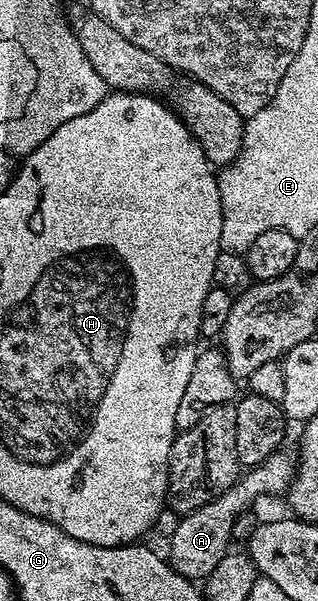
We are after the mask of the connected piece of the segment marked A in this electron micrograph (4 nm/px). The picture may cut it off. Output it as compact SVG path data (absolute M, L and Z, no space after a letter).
M277 449L272 455L268 455L268 459L264 459L264 463L243 472L228 491L179 520L182 522L175 527L174 534L170 537L170 554L168 553L169 563L177 573L195 583L209 577L212 571L216 571L216 563L220 563L220 559L231 552L233 527L238 517L242 513L251 512L255 508L253 505L261 497L270 497L273 493L285 494L289 490L294 475L298 472L298 459L288 449Z

